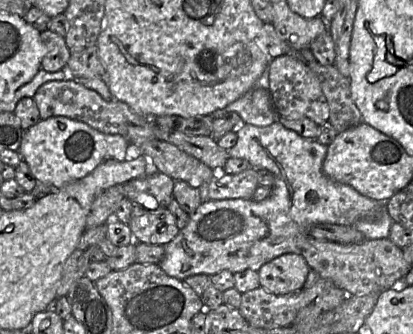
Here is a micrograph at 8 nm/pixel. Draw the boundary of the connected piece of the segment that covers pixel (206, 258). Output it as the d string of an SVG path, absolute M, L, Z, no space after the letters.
M278 121L271 125L258 127L241 124L234 129L236 144L230 148L231 158L247 160L251 168L265 170L274 175L271 194L262 201L253 199L205 200L190 215L187 225L169 243L164 245L165 255L160 267L171 277L179 280L197 275L214 275L223 270L232 273L245 270L258 271L265 263L287 253L298 253L303 246L303 239L310 236L310 229L320 223L343 226L355 226L366 239L388 239L394 223L384 203L369 199L349 185L335 182L323 172L322 166L327 153L327 146L317 140L301 137L296 132L285 128Z

